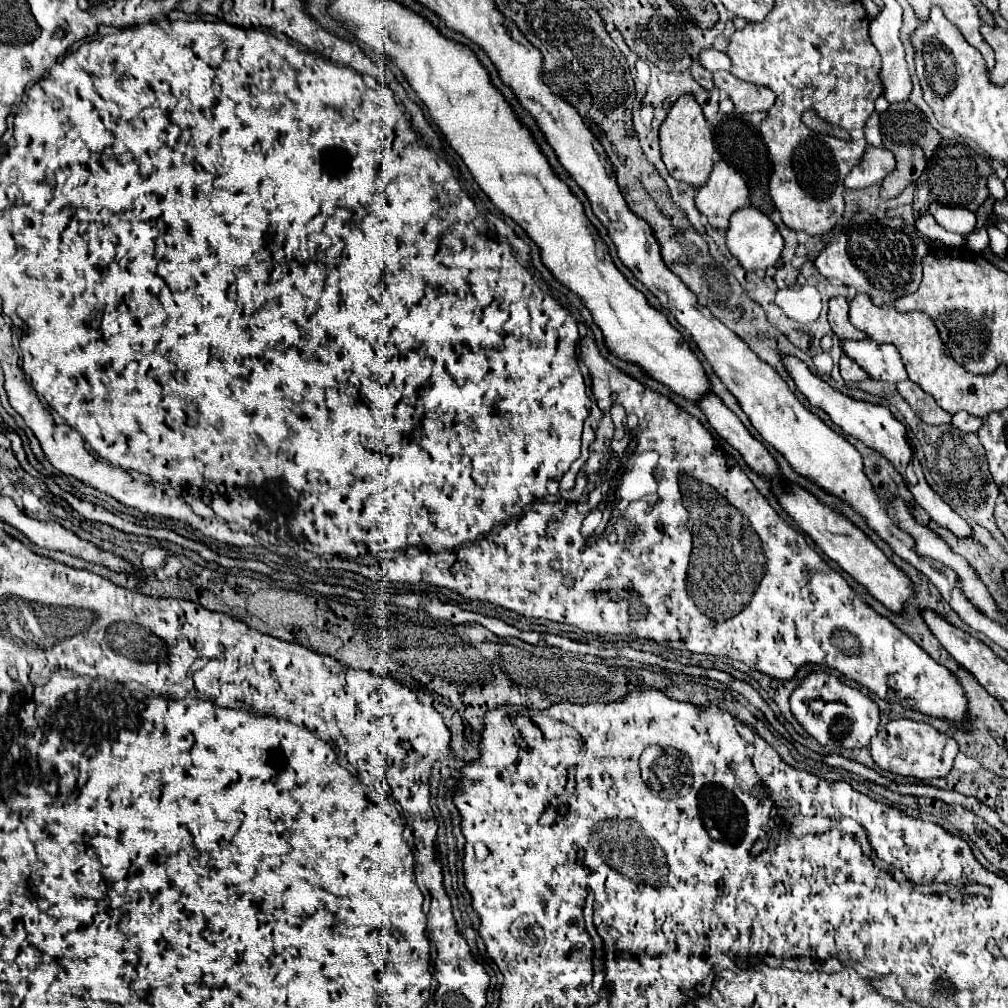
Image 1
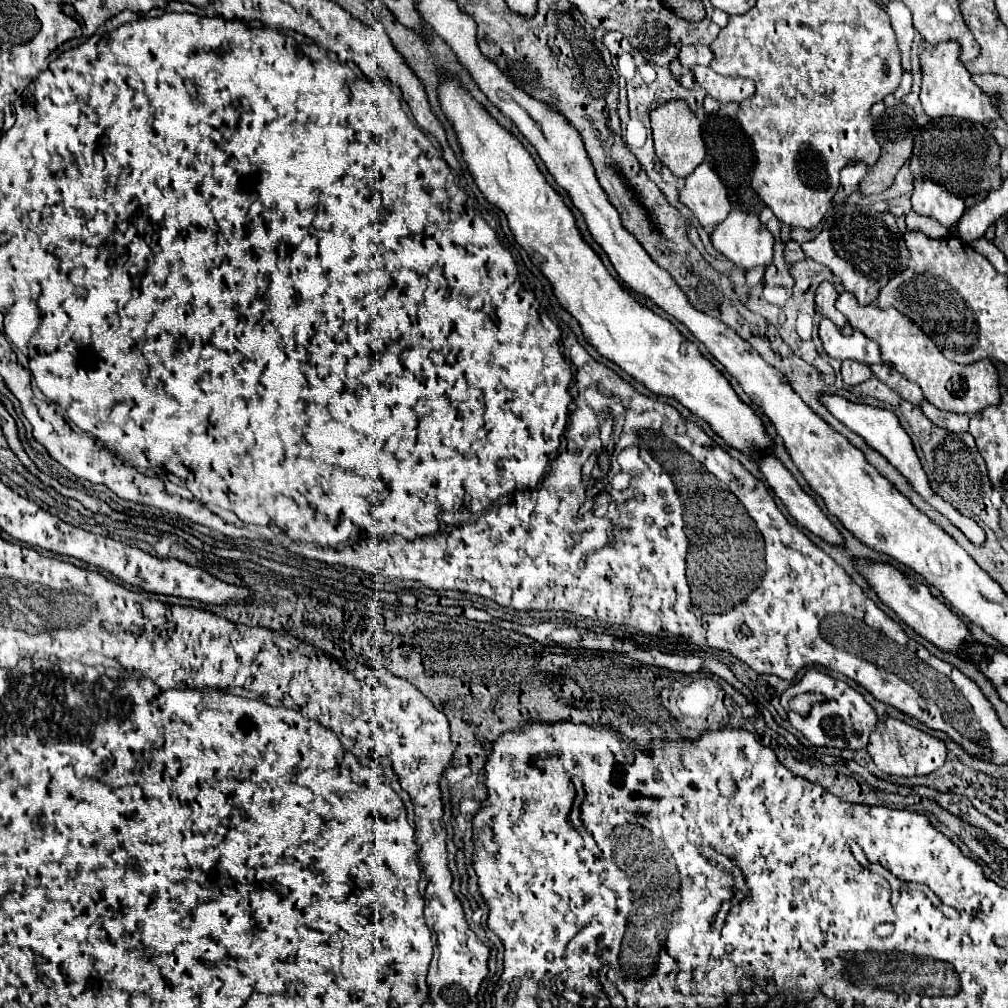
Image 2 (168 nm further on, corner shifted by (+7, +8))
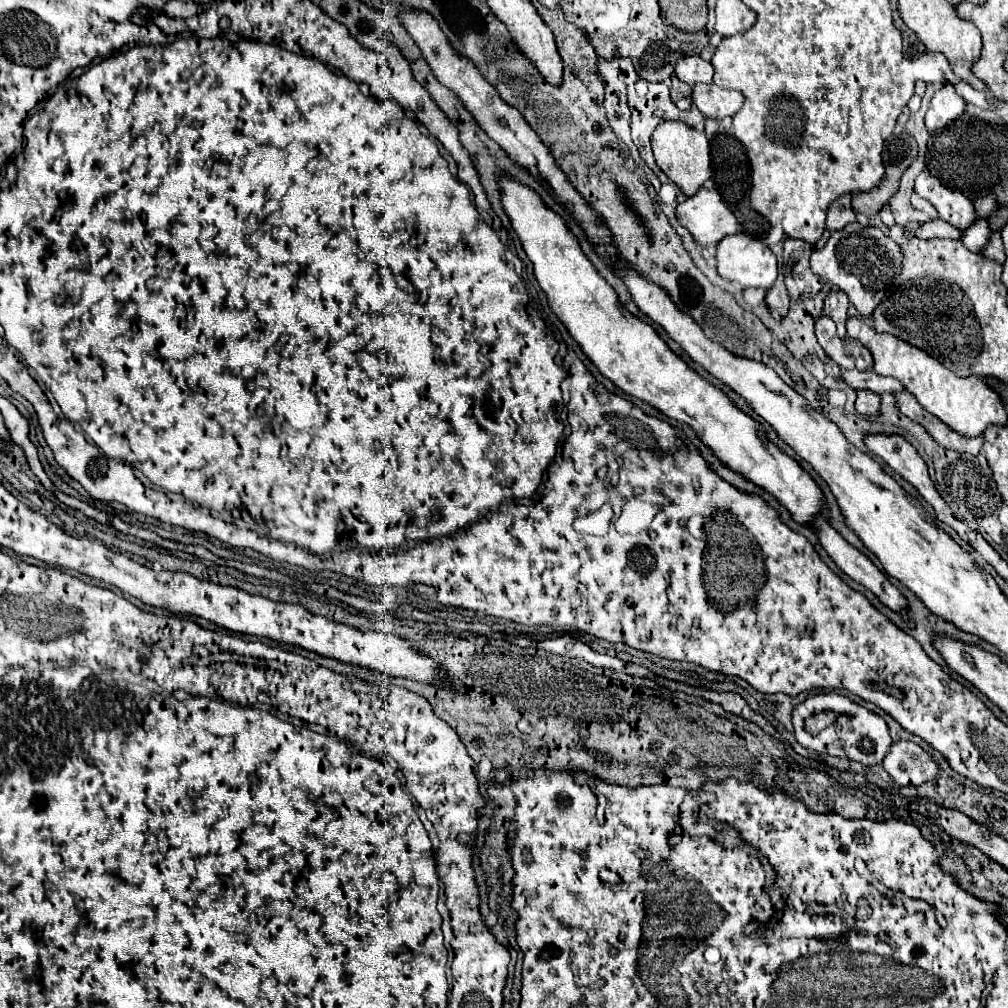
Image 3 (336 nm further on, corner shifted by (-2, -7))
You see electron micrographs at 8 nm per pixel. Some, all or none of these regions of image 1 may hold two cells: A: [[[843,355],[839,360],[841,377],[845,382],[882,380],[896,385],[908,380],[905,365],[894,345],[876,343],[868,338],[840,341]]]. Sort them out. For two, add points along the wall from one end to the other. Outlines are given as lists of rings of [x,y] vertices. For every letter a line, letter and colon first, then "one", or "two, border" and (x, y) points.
A: two, border (843, 354), (858, 364), (870, 378)

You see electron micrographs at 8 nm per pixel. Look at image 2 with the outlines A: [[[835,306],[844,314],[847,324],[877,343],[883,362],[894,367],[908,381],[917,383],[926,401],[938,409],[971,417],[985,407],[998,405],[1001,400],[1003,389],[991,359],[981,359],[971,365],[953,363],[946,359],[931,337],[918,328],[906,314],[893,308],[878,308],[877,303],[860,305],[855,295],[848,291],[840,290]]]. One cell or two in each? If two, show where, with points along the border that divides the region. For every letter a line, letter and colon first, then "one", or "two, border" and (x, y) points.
A: one

